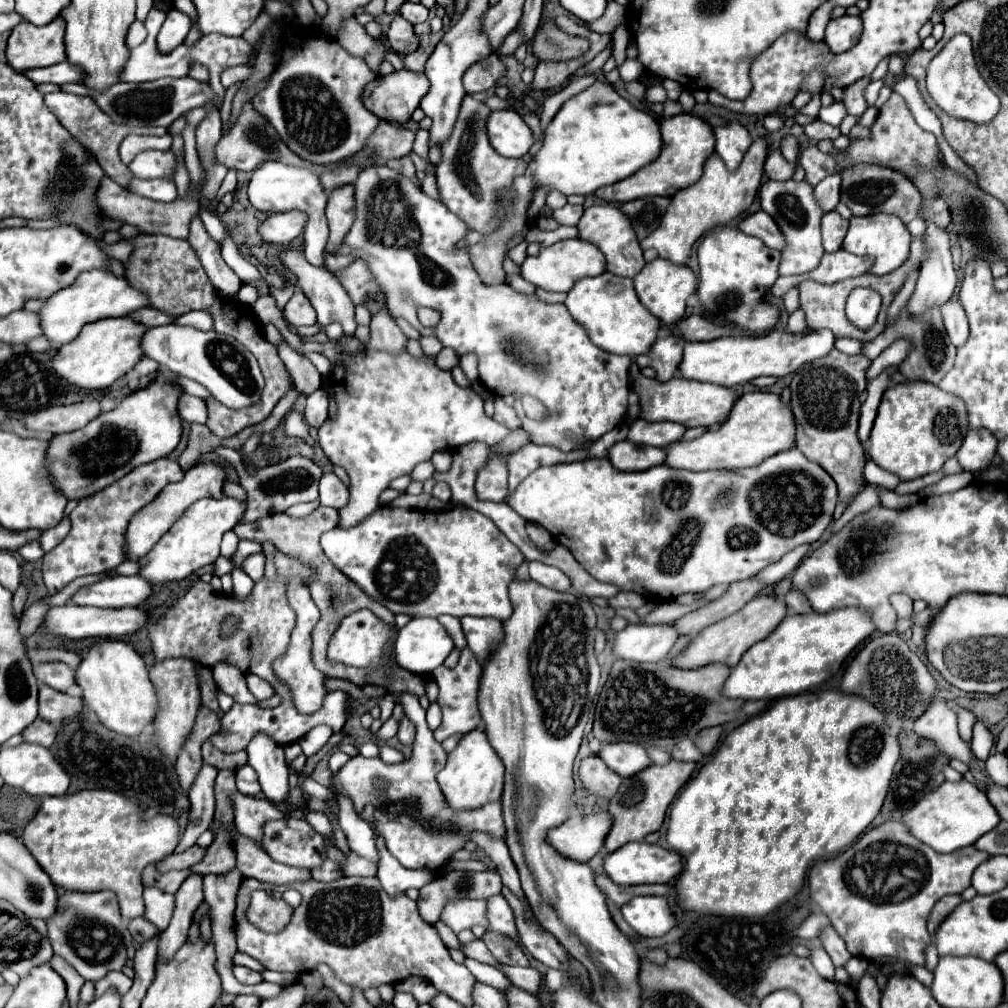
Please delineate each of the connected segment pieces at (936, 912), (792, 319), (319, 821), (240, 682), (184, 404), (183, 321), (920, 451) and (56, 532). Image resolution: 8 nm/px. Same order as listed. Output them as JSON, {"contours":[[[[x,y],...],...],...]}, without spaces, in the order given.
{"contours":[[[[947,895],[943,897],[935,907],[933,907],[933,913],[931,913],[931,919],[929,919],[929,933],[935,935],[937,927],[943,923],[943,919],[961,903],[961,895]]],[[[797,309],[795,313],[789,315],[787,331],[789,331],[789,333],[803,333],[803,331],[809,331],[809,325],[807,325],[807,319],[805,319],[805,313],[803,313],[801,309]]],[[[311,811],[306,815],[306,820],[318,833],[329,837],[333,844],[335,844],[331,824],[325,814]]],[[[221,661],[219,665],[213,667],[213,679],[219,685],[219,689],[225,695],[231,695],[237,703],[249,703],[249,705],[259,703],[249,693],[247,685],[245,685],[245,677],[243,677],[243,673],[239,673],[239,669],[235,669],[235,665],[227,665],[225,661]]],[[[183,393],[183,397],[179,399],[179,413],[187,423],[207,423],[207,405],[199,397]]],[[[207,309],[185,313],[185,315],[177,317],[177,319],[175,319],[175,323],[179,323],[179,325],[193,325],[193,327],[199,327],[199,329],[203,329],[203,331],[207,331],[207,329],[211,329],[211,327],[213,327],[211,313],[207,313]]],[[[925,381],[893,385],[883,393],[879,405],[869,437],[869,457],[881,469],[895,473],[901,481],[917,479],[939,471],[943,463],[959,451],[967,431],[967,411],[959,397]]],[[[65,517],[57,527],[43,531],[43,533],[41,533],[41,537],[39,537],[39,543],[41,543],[43,551],[45,551],[45,553],[49,553],[55,545],[59,545],[59,543],[65,539],[65,535],[69,533],[69,529],[71,529],[71,523],[69,523],[69,519]]]]}

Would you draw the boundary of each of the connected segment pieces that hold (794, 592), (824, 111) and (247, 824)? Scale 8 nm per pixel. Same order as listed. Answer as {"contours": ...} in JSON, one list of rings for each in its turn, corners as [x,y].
{"contours":[[[[791,589],[785,595],[785,603],[787,603],[789,611],[793,611],[793,613],[807,613],[807,611],[811,611],[811,605],[809,605],[807,597],[803,597],[803,593],[799,593],[799,589]]],[[[831,103],[829,107],[821,107],[819,111],[819,119],[833,127],[839,127],[845,117],[847,117],[847,109],[843,103]]],[[[235,791],[229,799],[233,805],[237,831],[251,837],[255,843],[261,843],[261,829],[267,821],[285,817],[285,813],[281,809],[277,809],[267,799],[249,797],[249,795],[243,795],[239,791]]]]}

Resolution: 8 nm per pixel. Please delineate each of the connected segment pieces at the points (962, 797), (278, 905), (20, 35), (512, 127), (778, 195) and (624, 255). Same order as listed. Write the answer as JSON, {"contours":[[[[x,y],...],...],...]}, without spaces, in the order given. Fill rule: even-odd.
{"contours":[[[[965,779],[957,783],[945,781],[939,789],[927,793],[903,815],[903,823],[911,829],[911,833],[937,853],[951,853],[961,847],[975,845],[975,841],[995,829],[999,821],[999,813],[987,799],[985,791]]],[[[257,891],[251,895],[251,903],[247,907],[247,921],[251,921],[257,929],[265,933],[279,933],[291,921],[293,907],[283,899],[273,899],[265,891]]],[[[57,17],[51,25],[35,27],[27,21],[21,21],[13,29],[7,41],[7,63],[15,71],[49,67],[65,59],[65,21]]],[[[513,109],[493,111],[487,121],[489,141],[503,157],[523,157],[535,143],[533,131]]],[[[765,181],[759,189],[761,195],[761,209],[765,213],[771,213],[771,217],[777,221],[777,225],[781,227],[785,239],[787,239],[787,247],[781,253],[781,265],[779,265],[779,273],[781,275],[799,275],[799,273],[809,273],[813,271],[821,257],[823,257],[823,245],[821,245],[821,209],[813,199],[813,187],[807,181]]],[[[591,205],[589,209],[585,209],[577,227],[579,239],[599,245],[599,249],[605,253],[609,273],[619,277],[635,277],[643,269],[643,249],[639,245],[639,239],[635,237],[631,219],[617,205]]]]}

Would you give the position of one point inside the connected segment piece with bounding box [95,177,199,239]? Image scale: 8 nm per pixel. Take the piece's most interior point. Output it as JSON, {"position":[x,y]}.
{"position":[148,216]}

